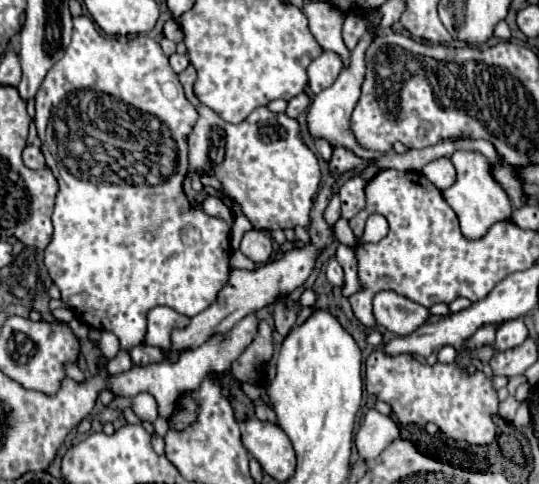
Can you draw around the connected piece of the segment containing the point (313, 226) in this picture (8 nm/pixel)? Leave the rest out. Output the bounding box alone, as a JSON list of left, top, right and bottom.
[172,148,368,350]

